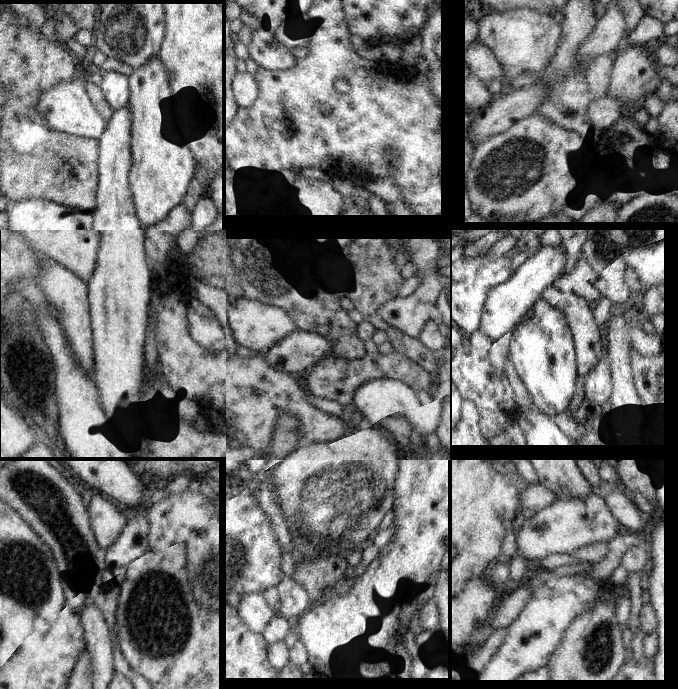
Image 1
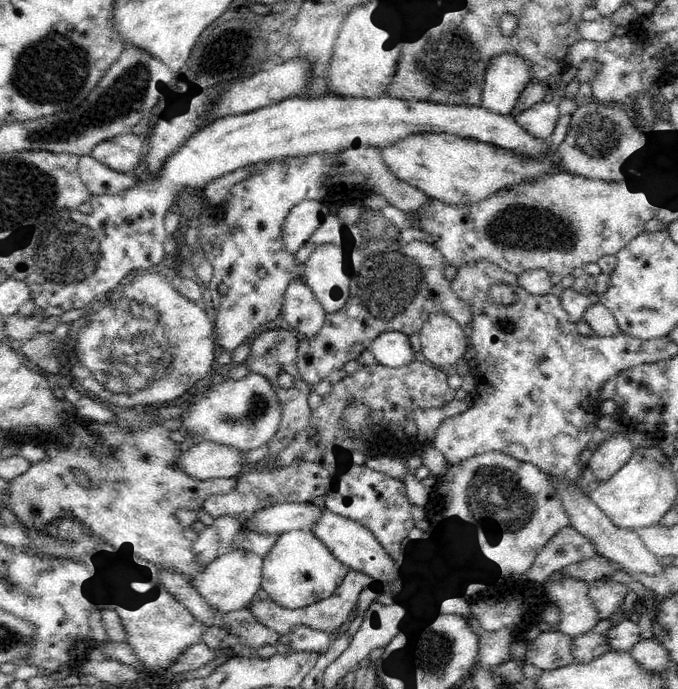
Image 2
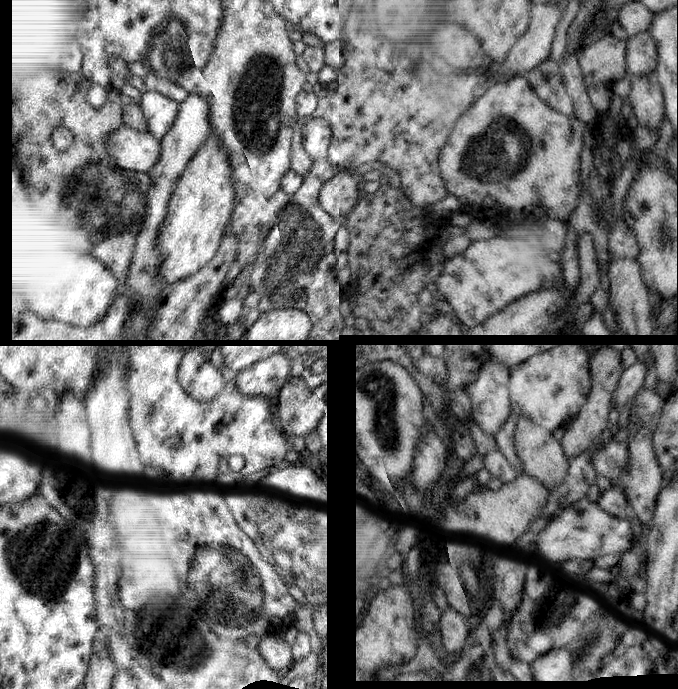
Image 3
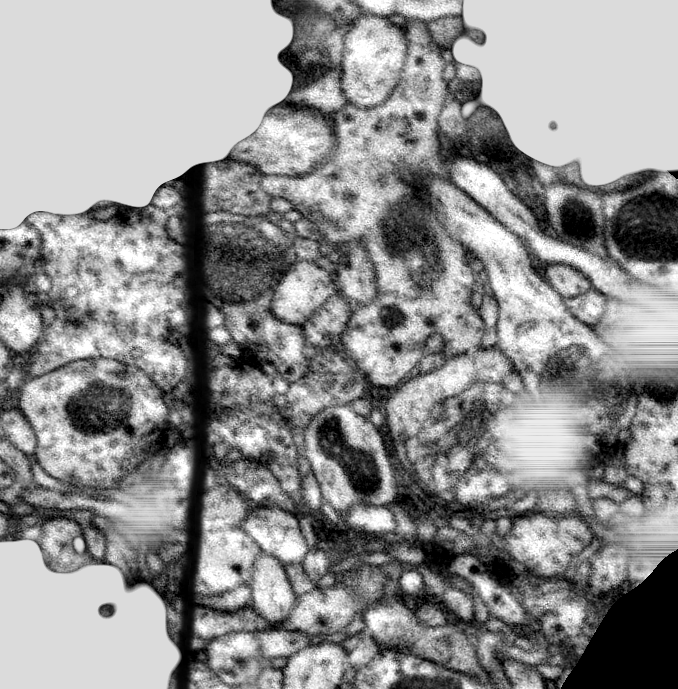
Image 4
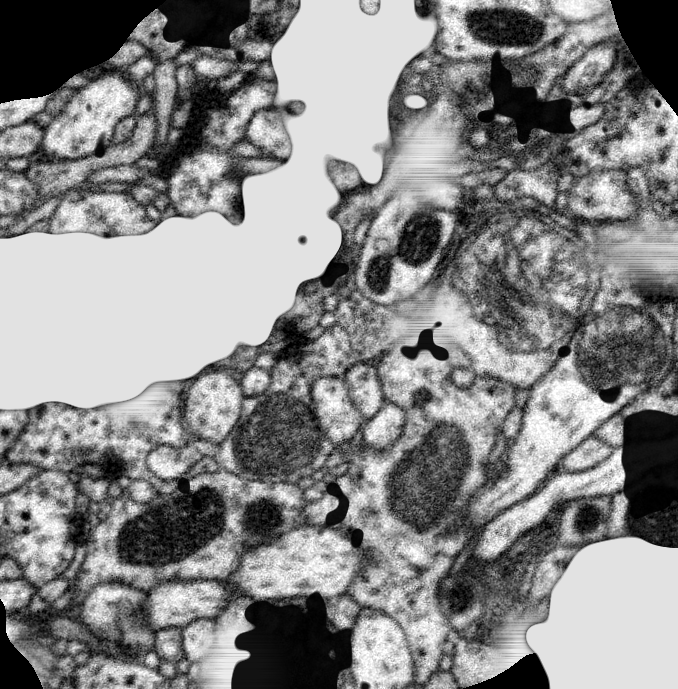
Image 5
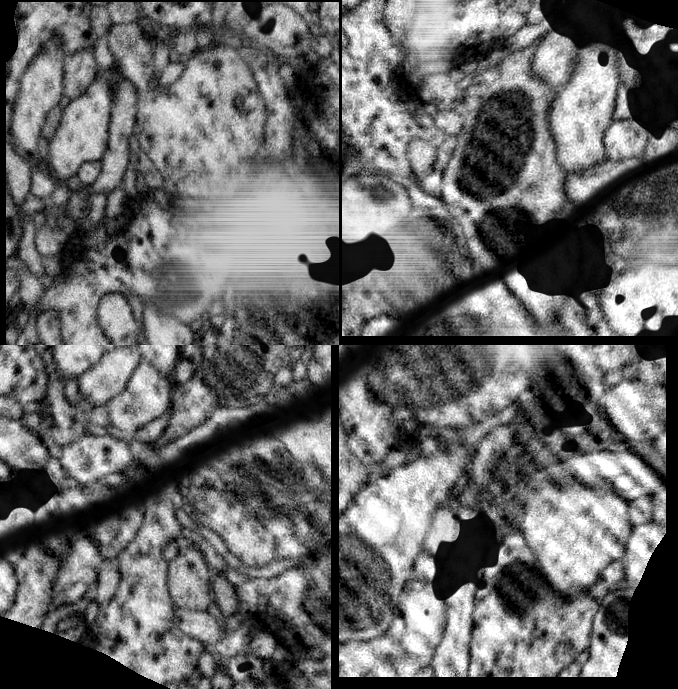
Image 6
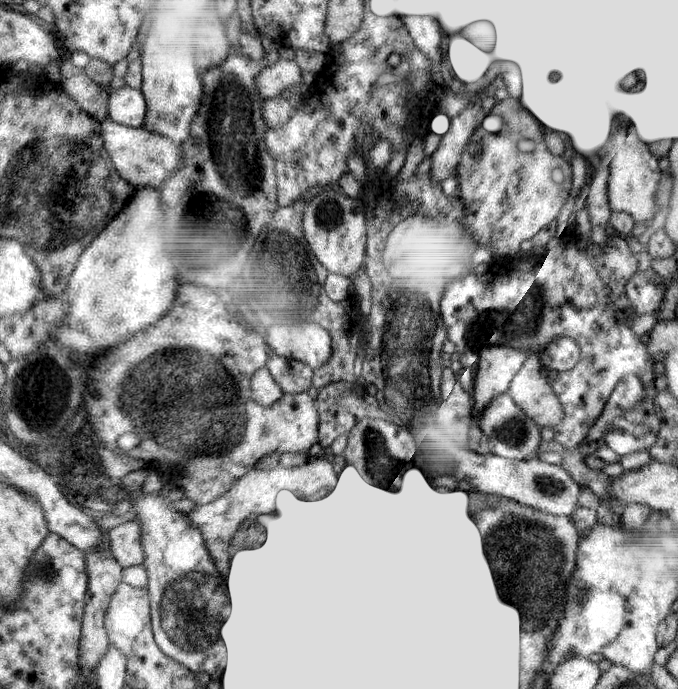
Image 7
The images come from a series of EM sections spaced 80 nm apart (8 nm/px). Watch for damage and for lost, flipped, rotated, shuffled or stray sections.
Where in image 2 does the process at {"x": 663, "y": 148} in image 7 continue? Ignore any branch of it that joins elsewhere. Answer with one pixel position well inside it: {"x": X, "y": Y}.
{"x": 550, "y": 650}

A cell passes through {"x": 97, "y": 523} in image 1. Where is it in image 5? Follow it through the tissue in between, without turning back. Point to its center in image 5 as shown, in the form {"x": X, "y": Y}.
{"x": 590, "y": 451}

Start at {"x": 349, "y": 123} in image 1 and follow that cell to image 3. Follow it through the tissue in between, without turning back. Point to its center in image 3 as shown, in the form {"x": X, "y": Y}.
{"x": 382, "y": 108}

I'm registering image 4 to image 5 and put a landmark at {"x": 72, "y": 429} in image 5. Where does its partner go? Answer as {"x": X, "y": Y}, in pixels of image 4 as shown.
{"x": 81, "y": 246}

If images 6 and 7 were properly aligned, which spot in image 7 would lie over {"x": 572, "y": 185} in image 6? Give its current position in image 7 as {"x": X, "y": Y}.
{"x": 162, "y": 157}

